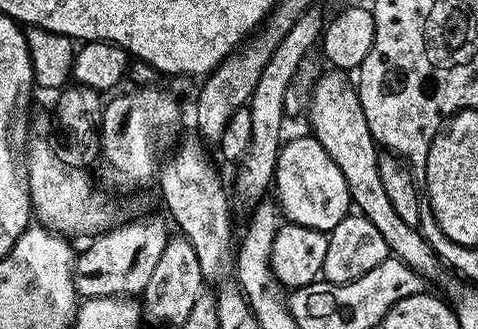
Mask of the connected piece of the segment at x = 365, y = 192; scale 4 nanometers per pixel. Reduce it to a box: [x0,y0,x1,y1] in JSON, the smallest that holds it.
[308,72,440,276]

